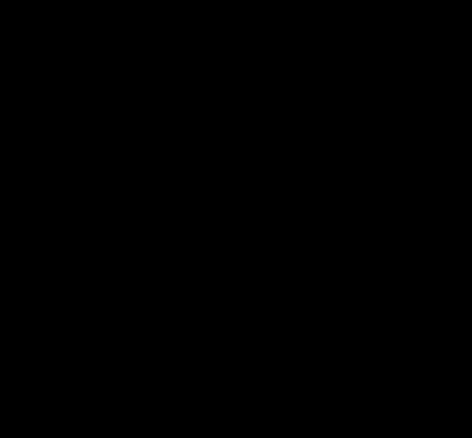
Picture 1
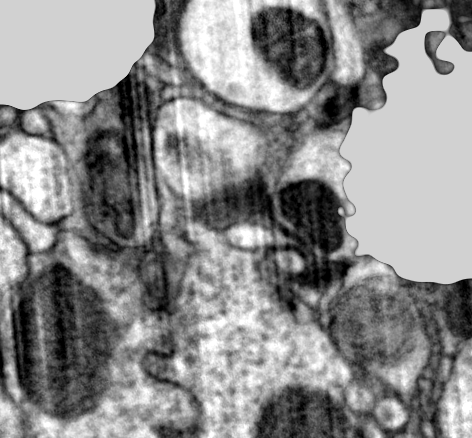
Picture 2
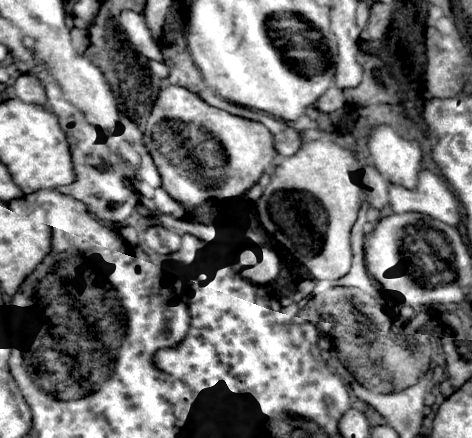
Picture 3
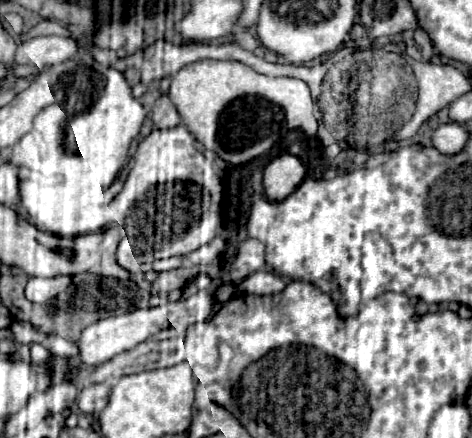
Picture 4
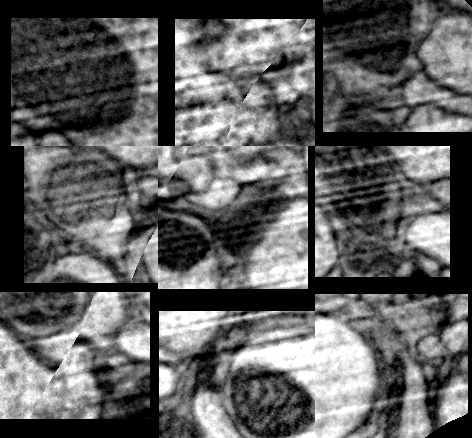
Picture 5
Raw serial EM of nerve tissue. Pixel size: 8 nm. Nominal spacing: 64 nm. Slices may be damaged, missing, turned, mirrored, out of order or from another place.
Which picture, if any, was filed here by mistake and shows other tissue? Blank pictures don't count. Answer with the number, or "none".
none

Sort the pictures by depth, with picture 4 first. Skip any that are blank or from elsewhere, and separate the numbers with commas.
4, 3, 2, 5

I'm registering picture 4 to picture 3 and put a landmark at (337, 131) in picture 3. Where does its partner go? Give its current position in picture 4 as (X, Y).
(165, 72)

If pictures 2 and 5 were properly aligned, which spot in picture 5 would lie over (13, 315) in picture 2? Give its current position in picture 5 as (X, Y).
(409, 7)

